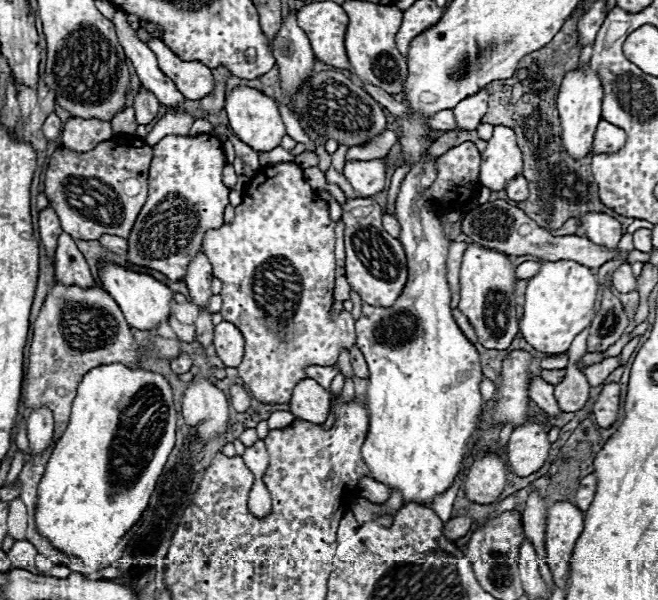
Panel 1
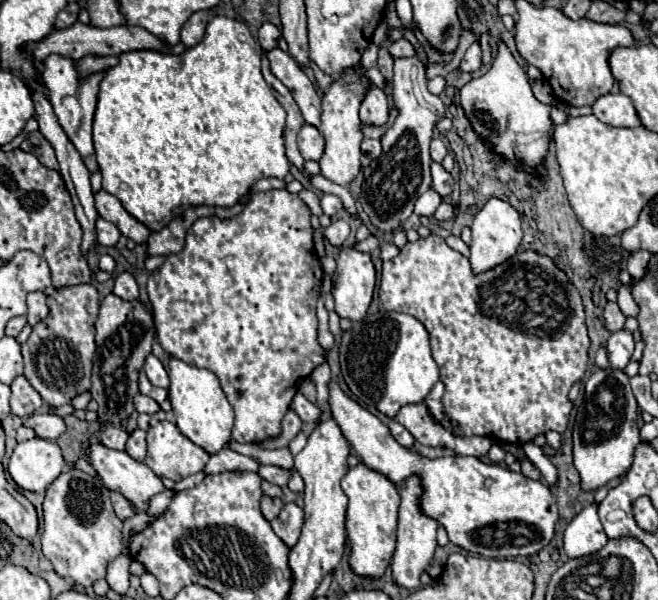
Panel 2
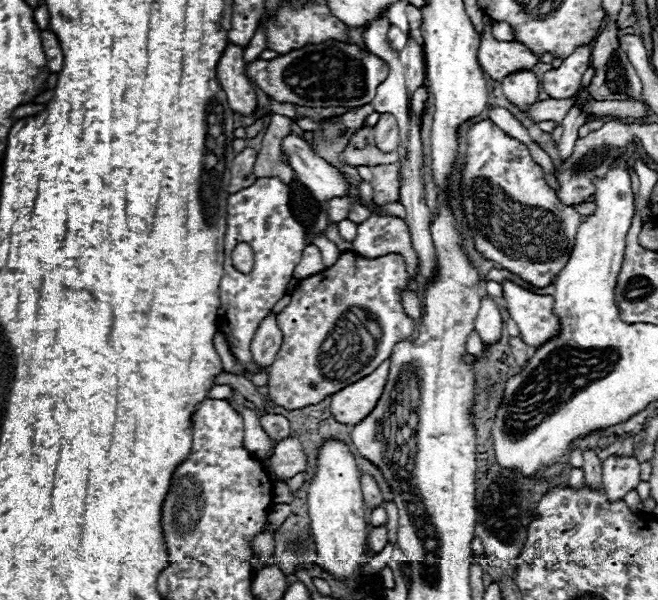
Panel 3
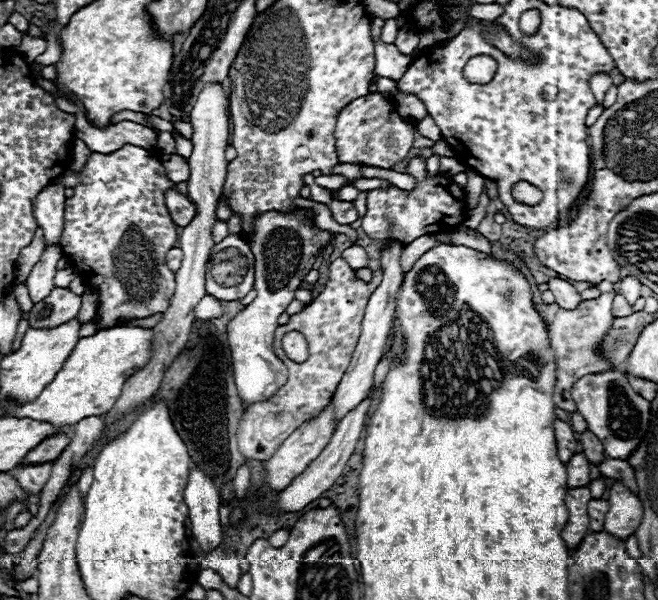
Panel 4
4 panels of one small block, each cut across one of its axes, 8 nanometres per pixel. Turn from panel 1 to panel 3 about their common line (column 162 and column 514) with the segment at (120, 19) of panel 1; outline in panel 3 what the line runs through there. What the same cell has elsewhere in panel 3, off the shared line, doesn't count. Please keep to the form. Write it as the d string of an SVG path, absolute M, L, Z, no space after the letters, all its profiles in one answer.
M514 72L512 76L506 76L502 80L502 90L514 106L526 110L528 106L538 102L540 80L534 76L534 72Z

